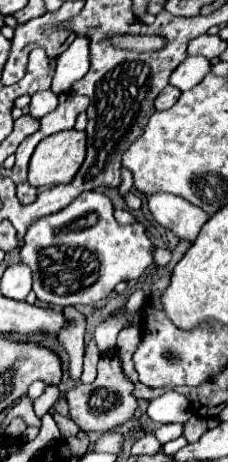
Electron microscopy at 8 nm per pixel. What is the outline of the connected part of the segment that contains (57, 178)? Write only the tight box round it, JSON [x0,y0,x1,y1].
[28,131,86,187]

